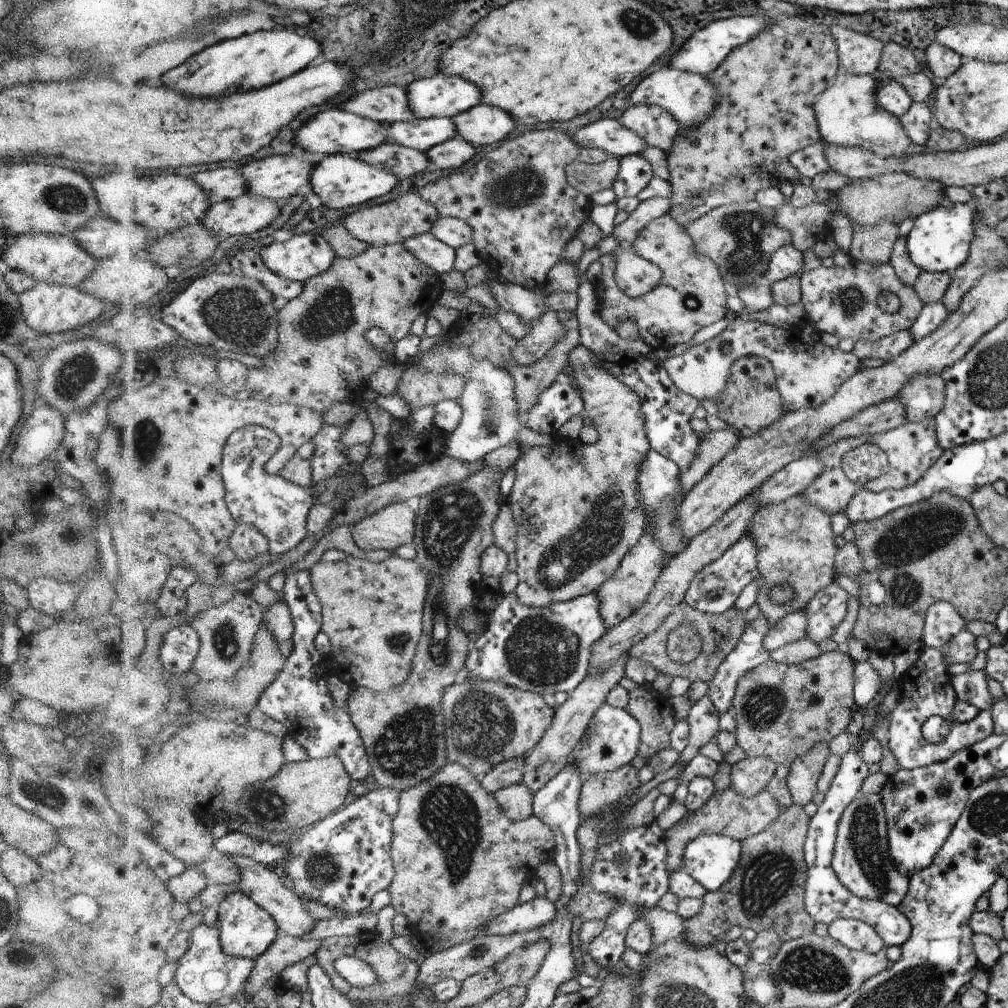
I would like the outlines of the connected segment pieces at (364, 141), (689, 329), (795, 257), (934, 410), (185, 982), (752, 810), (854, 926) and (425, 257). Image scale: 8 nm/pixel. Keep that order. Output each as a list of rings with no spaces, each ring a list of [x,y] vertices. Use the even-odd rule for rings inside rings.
[[[331,108],[318,113],[295,134],[294,144],[302,151],[316,152],[325,156],[344,153],[347,155],[372,150],[387,142],[386,128],[378,121],[367,119],[342,108]]]
[[[669,213],[649,222],[632,243],[632,250],[650,260],[650,262],[657,264],[663,272],[663,277],[659,286],[644,293],[644,296],[629,297],[619,289],[616,255],[614,253],[600,255],[598,260],[601,262],[602,272],[600,280],[595,283],[595,292],[598,298],[599,315],[609,327],[615,330],[618,322],[632,320],[639,326],[640,336],[646,341],[646,344],[649,344],[653,349],[668,350],[676,344],[689,343],[694,333],[698,332],[703,326],[710,326],[713,322],[725,319],[728,295],[724,287],[723,276],[716,268],[717,264],[709,256],[695,252],[694,241],[690,234]]]
[[[794,245],[780,247],[774,255],[771,256],[769,264],[764,267],[764,274],[760,280],[768,283],[776,282],[788,278],[802,268],[804,256],[802,251]]]
[[[918,375],[911,380],[911,383],[899,392],[896,399],[900,399],[907,412],[907,420],[910,423],[934,417],[945,405],[946,383],[940,375]]]
[[[205,924],[192,932],[189,950],[181,960],[181,966],[176,974],[176,982],[184,992],[198,1003],[216,1004],[222,999],[246,1000],[245,986],[255,967],[255,961],[244,957],[233,957],[226,954],[221,941],[220,926],[208,928]]]
[[[728,788],[720,795],[714,794],[701,809],[690,814],[690,816],[686,816],[686,818],[682,818],[671,829],[665,831],[665,843],[667,844],[668,851],[665,861],[668,872],[671,873],[673,870],[682,867],[686,845],[697,836],[719,834],[742,841],[766,830],[778,818],[780,813],[776,799],[765,789],[750,798],[740,796],[731,788]]]
[[[834,919],[828,927],[829,935],[853,951],[876,954],[884,948],[883,937],[870,925],[858,920]]]
[[[432,231],[408,237],[403,245],[439,274],[454,269],[455,248],[442,242]]]

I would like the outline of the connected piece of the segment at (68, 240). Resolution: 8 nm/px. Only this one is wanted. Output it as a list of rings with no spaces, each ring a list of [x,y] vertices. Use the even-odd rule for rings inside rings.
[[[25,234],[10,240],[1,257],[6,261],[9,270],[19,270],[31,276],[36,282],[51,282],[57,285],[77,287],[84,282],[94,268],[96,261],[77,242],[72,235]]]

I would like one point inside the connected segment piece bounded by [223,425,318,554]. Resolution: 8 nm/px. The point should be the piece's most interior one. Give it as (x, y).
(280, 508)

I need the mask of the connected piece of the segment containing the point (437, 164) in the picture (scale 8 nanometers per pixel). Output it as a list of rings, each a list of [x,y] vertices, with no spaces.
[[[458,136],[433,146],[426,152],[430,156],[430,168],[436,170],[456,170],[462,168],[468,160],[472,160],[479,151],[473,144]]]

